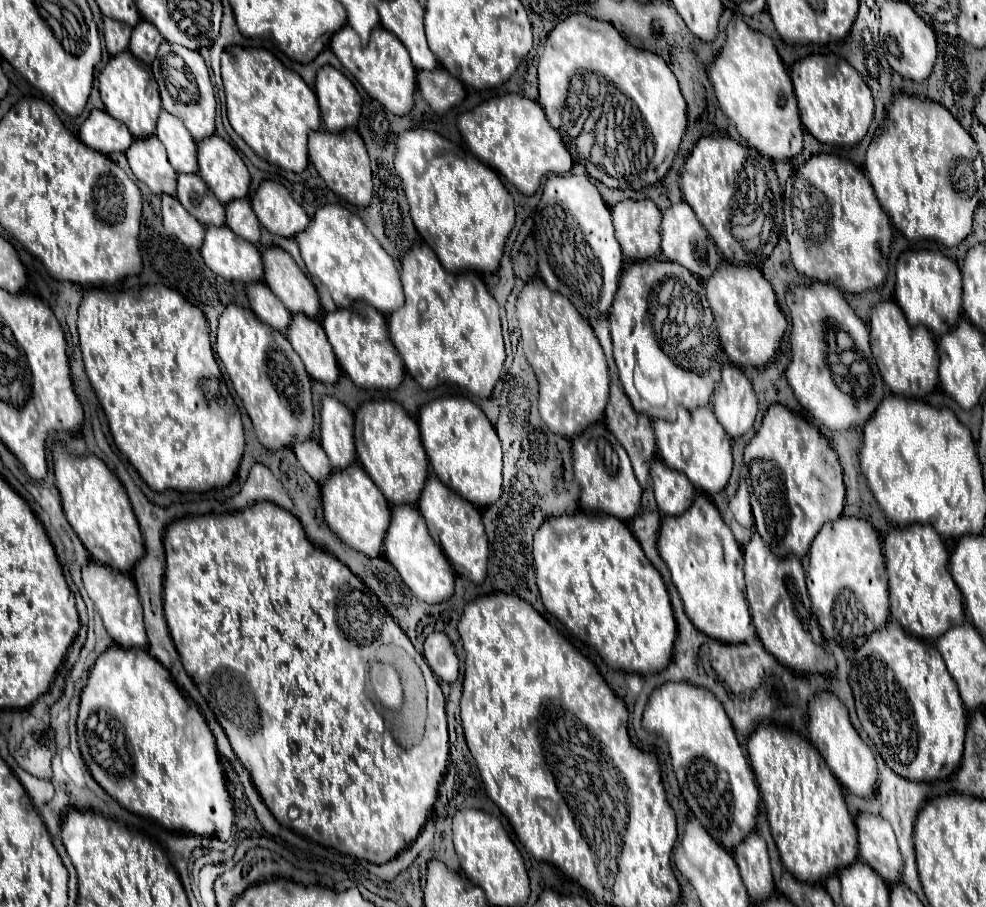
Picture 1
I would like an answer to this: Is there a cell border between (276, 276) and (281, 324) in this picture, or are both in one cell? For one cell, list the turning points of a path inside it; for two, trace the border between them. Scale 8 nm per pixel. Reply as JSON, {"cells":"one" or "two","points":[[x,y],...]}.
{"cells":"two","points":[[263,281],[279,297],[279,300],[281,300],[281,302],[285,304],[285,306],[289,309],[289,312],[292,312],[292,314]]}

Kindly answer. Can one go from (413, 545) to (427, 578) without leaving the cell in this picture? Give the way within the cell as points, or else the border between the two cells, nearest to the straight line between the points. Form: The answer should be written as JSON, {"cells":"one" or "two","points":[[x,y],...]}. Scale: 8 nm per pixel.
{"cells":"one","points":[[416,562]]}

